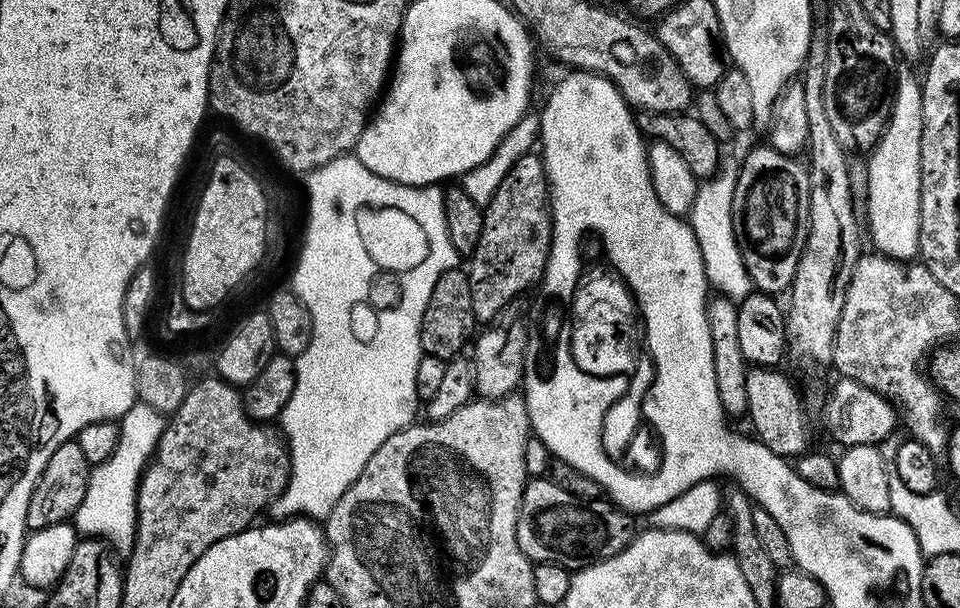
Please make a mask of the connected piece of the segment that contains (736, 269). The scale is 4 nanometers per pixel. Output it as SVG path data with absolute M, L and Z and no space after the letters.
M721 155L720 164L716 167L716 175L709 176L696 189L694 206L686 219L694 230L694 238L698 238L698 250L702 250L704 273L709 285L719 290L730 300L745 300L754 291L752 279L746 270L746 262L742 262L740 247L734 234L734 186L736 176L740 172L740 160L737 157Z

